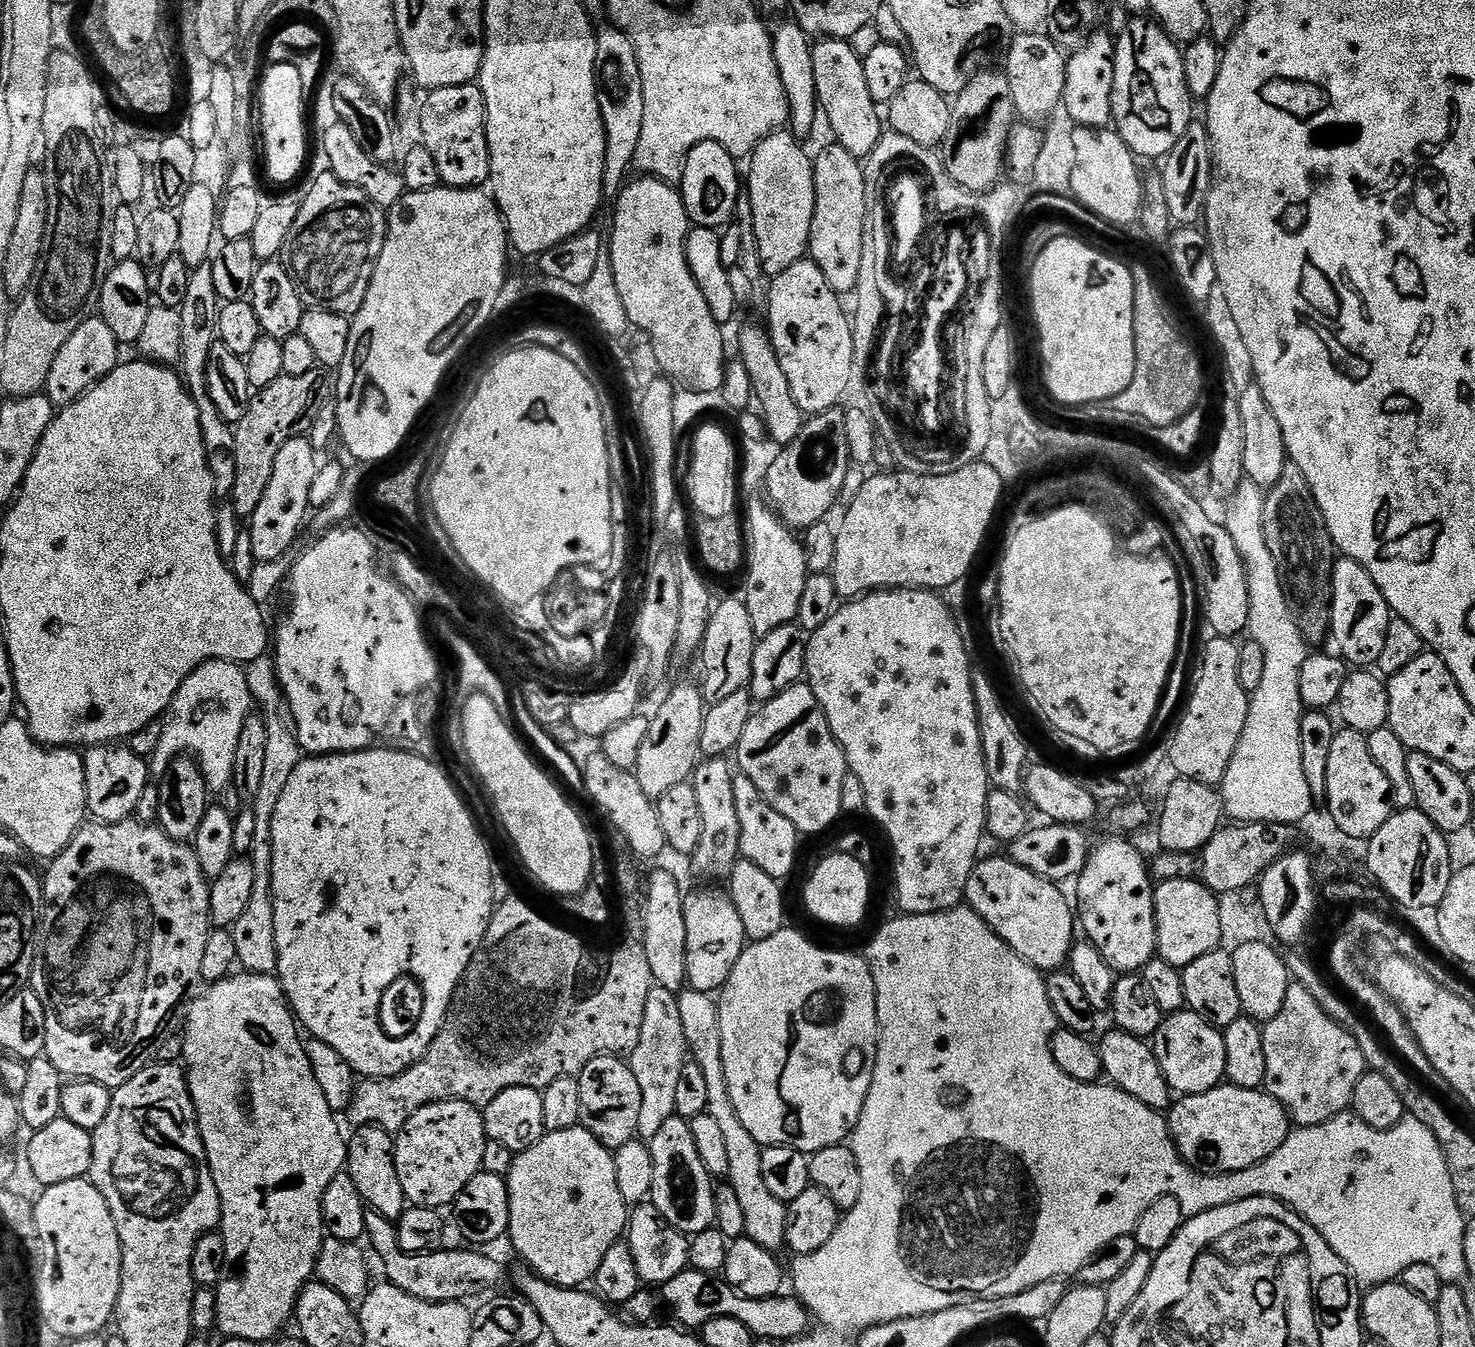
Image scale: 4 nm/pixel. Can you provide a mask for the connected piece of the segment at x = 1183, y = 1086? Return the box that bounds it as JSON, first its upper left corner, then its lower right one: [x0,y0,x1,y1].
[1150,1010,1226,1096]

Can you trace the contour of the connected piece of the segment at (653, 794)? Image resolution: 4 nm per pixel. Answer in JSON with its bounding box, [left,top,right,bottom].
[635,682,706,801]

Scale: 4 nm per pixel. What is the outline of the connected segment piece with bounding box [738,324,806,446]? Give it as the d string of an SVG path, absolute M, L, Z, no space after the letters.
M752 324L749 328L744 328L740 332L740 356L739 363L746 366L746 374L750 374L750 382L752 383L752 394L755 403L760 403L758 407L759 415L764 417L764 424L768 427L768 440L776 443L776 446L783 446L794 442L794 438L798 438L798 434L802 430L806 419L806 413L798 406L798 402L794 402L794 394L790 394L790 382L786 382L786 374L782 371L782 362L778 362L776 351L772 345L772 338L768 334L767 327Z

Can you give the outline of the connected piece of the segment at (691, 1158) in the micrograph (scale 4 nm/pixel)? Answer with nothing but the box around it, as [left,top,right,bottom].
[650,1115,716,1238]

